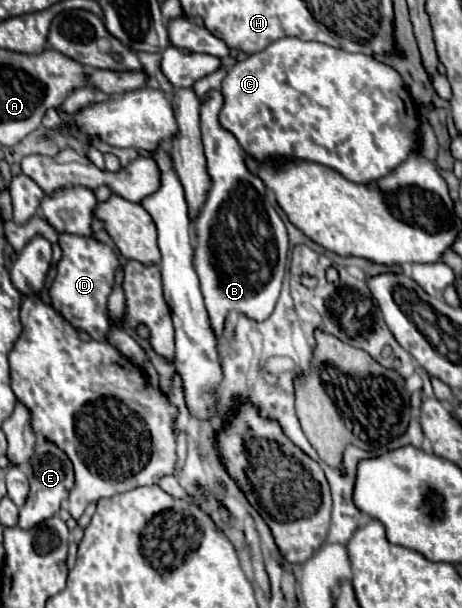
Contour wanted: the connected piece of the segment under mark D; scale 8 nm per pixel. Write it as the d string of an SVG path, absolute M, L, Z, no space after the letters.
M60 235L58 241L64 255L62 261L58 263L56 277L50 285L52 307L60 311L74 329L88 333L96 341L104 341L104 335L108 331L106 299L114 285L114 271L118 269L118 257L108 245L88 237Z

